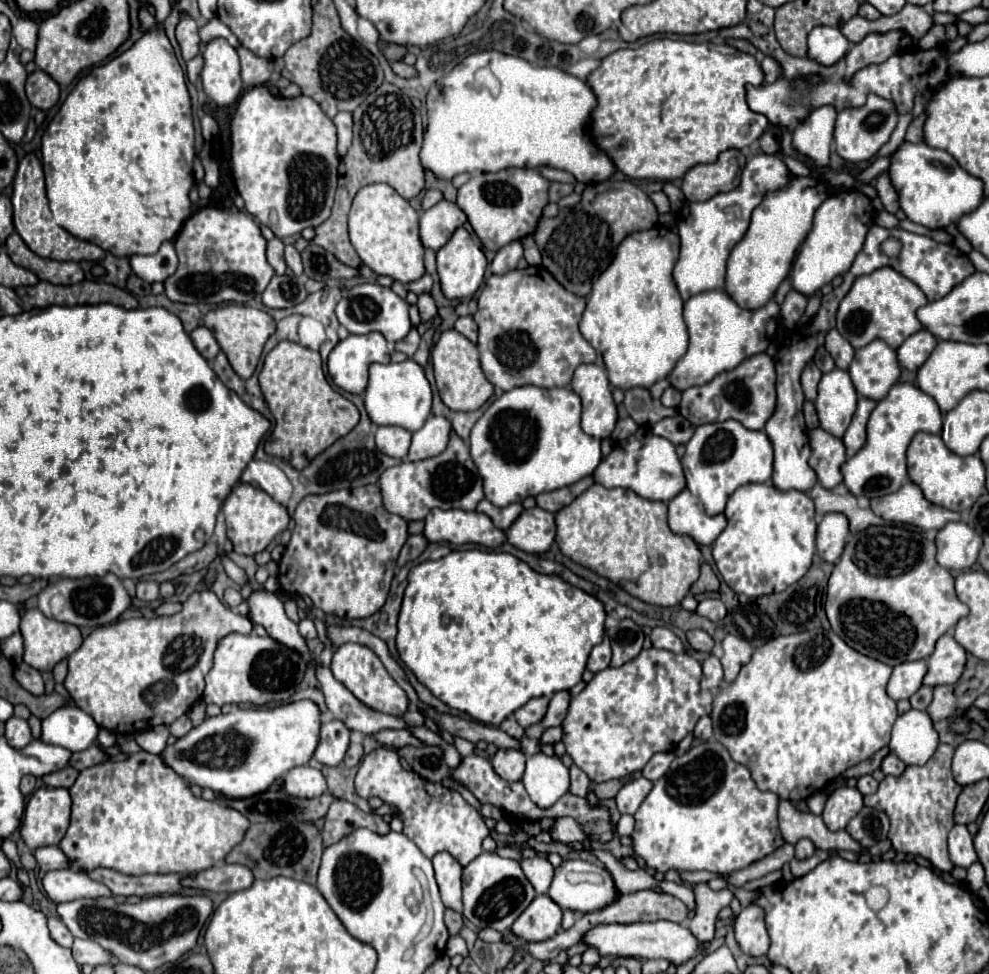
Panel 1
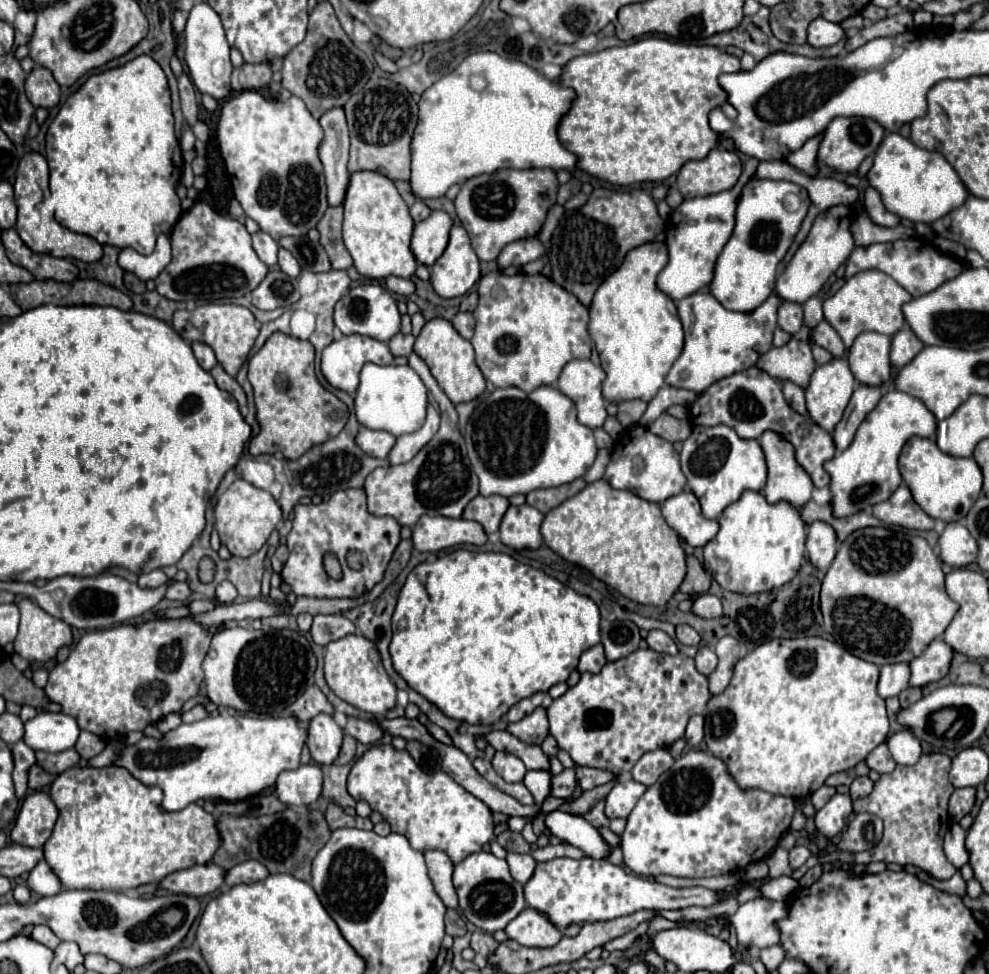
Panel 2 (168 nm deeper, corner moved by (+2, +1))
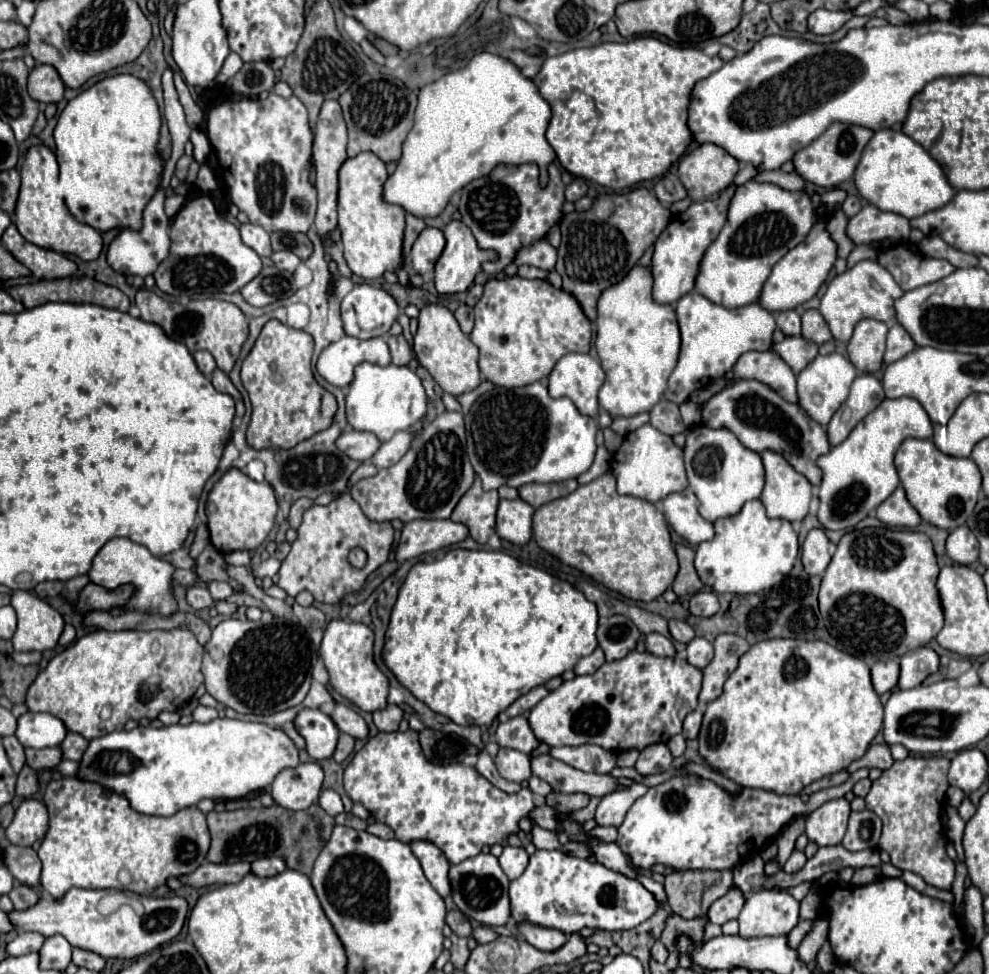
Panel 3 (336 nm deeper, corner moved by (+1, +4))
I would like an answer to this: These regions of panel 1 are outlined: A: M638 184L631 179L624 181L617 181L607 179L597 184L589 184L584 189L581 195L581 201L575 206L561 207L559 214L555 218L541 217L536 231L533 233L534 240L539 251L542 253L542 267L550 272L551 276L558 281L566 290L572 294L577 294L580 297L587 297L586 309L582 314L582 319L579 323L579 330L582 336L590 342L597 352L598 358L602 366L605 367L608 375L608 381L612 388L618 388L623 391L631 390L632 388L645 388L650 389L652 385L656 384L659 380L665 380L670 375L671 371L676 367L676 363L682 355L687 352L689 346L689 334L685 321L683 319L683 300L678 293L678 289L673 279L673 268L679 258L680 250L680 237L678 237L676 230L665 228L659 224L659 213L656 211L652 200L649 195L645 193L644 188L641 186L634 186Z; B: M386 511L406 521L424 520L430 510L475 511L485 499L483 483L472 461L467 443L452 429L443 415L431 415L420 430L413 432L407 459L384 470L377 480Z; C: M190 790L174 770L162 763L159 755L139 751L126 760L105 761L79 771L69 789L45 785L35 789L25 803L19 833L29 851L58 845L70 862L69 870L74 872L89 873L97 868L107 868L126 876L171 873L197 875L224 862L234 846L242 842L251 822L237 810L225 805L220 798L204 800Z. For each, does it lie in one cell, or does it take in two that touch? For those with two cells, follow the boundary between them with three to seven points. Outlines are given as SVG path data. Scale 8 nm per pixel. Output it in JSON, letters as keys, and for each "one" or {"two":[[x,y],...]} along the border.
{"A":{"two":[[659,224],[648,229],[634,230],[617,246],[612,261],[593,282],[587,297]]},"B":{"two":[[451,428],[447,444],[441,452],[418,460],[405,459]]},"C":{"two":[[68,789],[67,791],[71,799],[69,823],[58,844]]}}

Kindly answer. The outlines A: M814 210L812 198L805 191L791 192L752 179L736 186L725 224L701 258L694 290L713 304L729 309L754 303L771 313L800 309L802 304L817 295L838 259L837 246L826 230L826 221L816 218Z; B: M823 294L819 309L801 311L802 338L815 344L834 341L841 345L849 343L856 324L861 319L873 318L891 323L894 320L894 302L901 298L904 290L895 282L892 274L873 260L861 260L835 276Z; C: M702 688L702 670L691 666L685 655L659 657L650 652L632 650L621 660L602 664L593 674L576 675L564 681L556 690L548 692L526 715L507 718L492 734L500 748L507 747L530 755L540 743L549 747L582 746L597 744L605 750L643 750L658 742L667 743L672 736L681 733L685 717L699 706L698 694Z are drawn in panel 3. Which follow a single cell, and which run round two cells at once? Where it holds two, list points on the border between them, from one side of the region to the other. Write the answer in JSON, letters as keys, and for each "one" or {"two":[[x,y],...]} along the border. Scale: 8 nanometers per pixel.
{"A":{"two":[[817,218],[804,239],[792,247],[770,269],[762,284],[758,295],[758,302]]},"B":{"two":[[818,309],[827,325],[834,340]]},"C":{"two":[[527,714],[526,719],[529,729],[540,742]]}}

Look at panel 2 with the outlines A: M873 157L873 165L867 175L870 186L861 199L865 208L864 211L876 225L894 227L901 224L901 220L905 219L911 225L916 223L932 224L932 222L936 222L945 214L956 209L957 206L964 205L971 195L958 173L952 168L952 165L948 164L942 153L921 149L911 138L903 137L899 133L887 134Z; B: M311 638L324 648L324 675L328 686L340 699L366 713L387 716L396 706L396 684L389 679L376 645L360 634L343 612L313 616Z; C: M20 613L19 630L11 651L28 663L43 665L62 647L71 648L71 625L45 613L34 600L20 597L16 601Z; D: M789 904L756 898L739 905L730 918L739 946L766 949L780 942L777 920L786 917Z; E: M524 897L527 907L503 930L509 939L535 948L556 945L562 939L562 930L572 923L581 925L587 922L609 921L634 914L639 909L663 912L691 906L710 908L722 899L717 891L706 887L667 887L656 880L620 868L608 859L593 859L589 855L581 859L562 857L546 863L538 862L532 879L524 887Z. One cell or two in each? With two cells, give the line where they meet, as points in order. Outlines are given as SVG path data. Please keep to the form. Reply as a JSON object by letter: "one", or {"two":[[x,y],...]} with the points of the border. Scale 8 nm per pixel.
{"A":{"two":[[870,186],[877,190],[883,204],[901,219]]},"B":{"two":[[356,634],[346,634],[331,640],[323,647]]},"C":"one","D":"one","E":{"two":[[527,906],[542,912],[561,931]]}}

